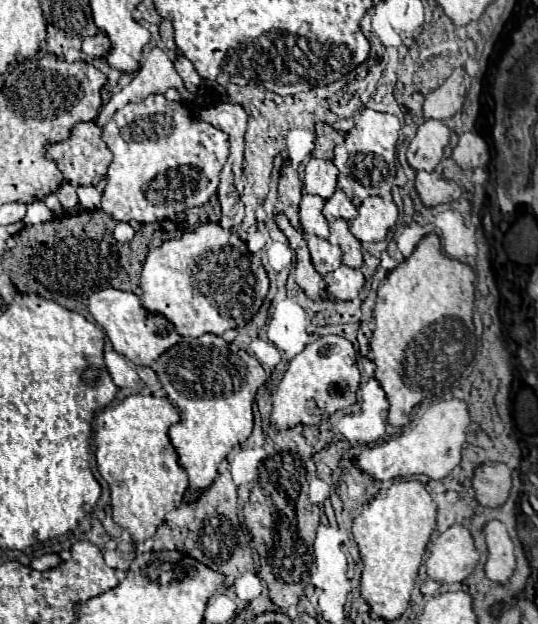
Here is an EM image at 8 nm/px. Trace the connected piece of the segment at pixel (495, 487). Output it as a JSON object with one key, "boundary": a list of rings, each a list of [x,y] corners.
{"boundary":[[[504,463],[496,465],[480,465],[474,473],[472,487],[476,493],[476,501],[484,507],[502,507],[510,495],[512,477],[510,469]]]}

